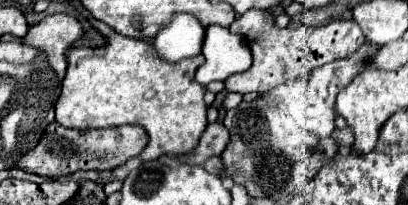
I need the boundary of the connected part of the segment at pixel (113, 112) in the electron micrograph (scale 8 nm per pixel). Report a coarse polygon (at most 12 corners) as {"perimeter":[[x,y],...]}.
{"perimeter":[[106,25],[66,51],[56,121],[142,125],[148,147],[114,171],[190,153],[206,129],[204,57],[166,63]]}

